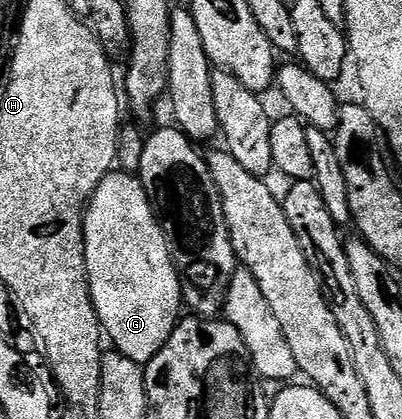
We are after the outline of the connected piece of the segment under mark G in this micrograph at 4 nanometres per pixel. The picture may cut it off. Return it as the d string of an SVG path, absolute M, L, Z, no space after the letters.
M112 172L105 176L105 180L101 180L87 204L83 220L83 239L87 283L102 333L109 342L111 337L110 345L114 349L129 356L134 362L150 362L153 356L157 356L157 352L161 352L161 348L165 348L169 336L175 331L175 325L179 323L185 303L181 275L175 269L171 247L167 245L167 237L163 234L156 207L134 173Z

